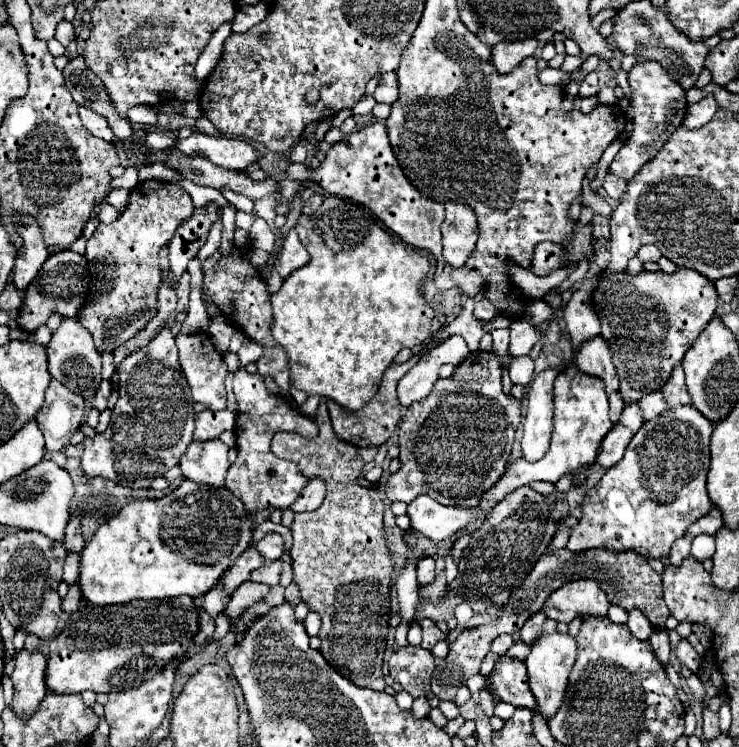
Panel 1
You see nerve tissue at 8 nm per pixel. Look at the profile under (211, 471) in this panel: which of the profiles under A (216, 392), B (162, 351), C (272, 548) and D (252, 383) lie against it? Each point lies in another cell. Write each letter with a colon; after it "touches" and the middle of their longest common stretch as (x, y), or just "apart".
A: apart
B: touches (183, 452)
C: apart
D: touches (225, 476)

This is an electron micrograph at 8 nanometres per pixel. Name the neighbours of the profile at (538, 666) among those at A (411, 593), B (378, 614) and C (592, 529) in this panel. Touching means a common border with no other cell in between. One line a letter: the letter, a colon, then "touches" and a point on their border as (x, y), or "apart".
A: apart
B: apart
C: apart

